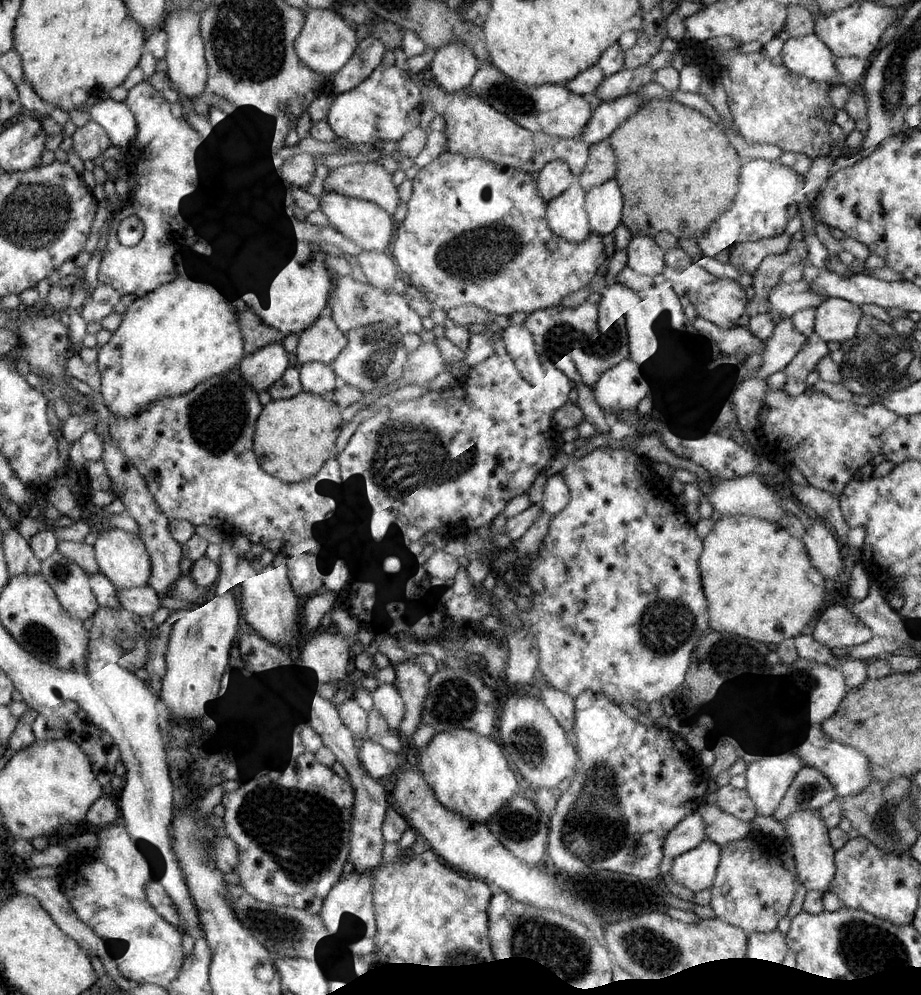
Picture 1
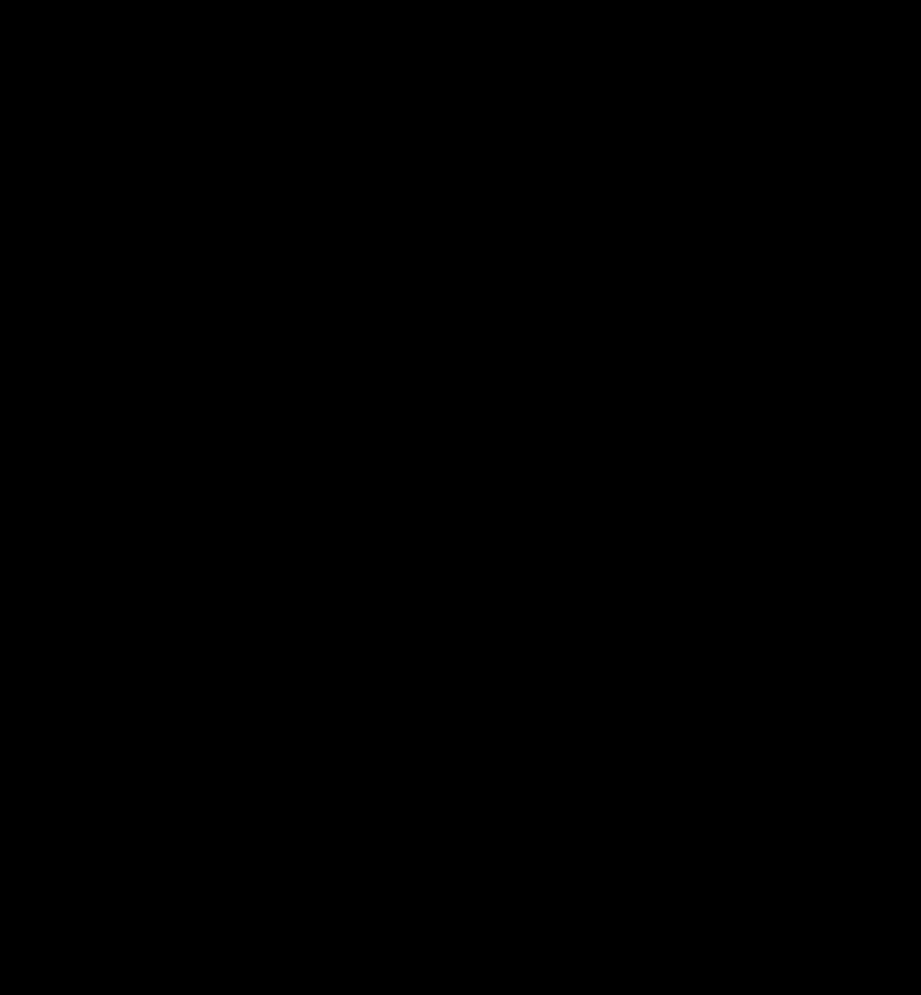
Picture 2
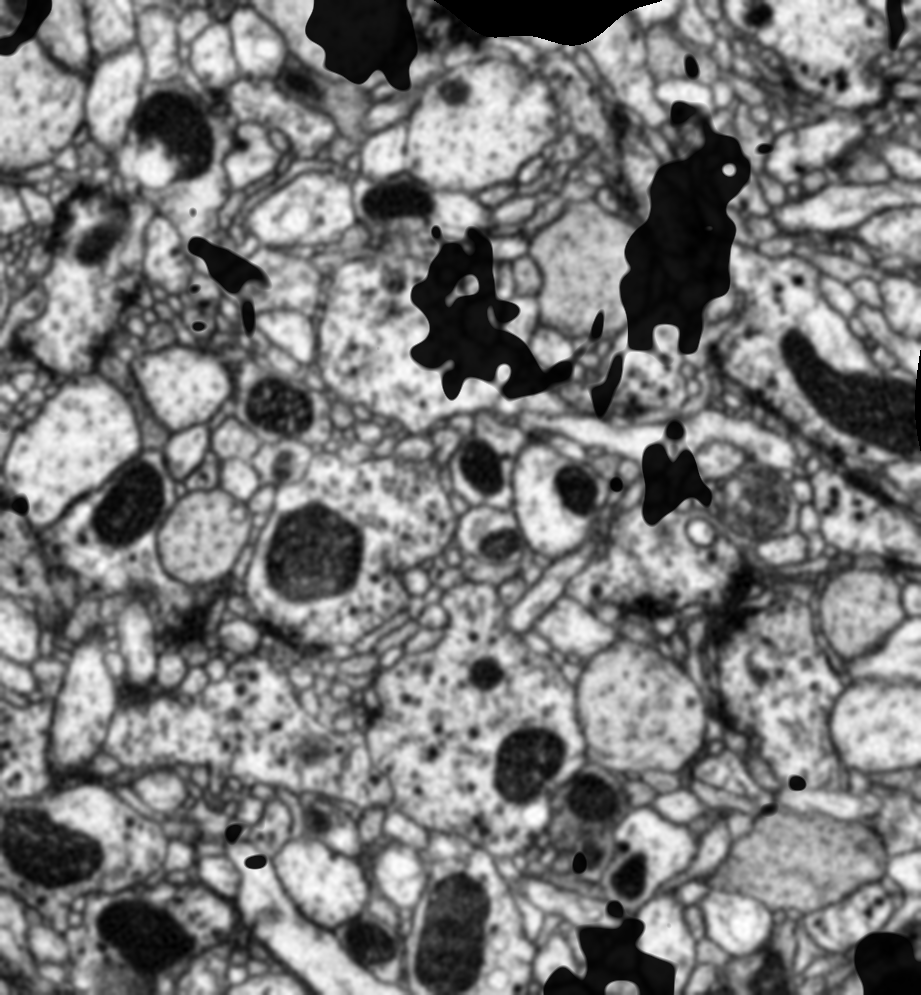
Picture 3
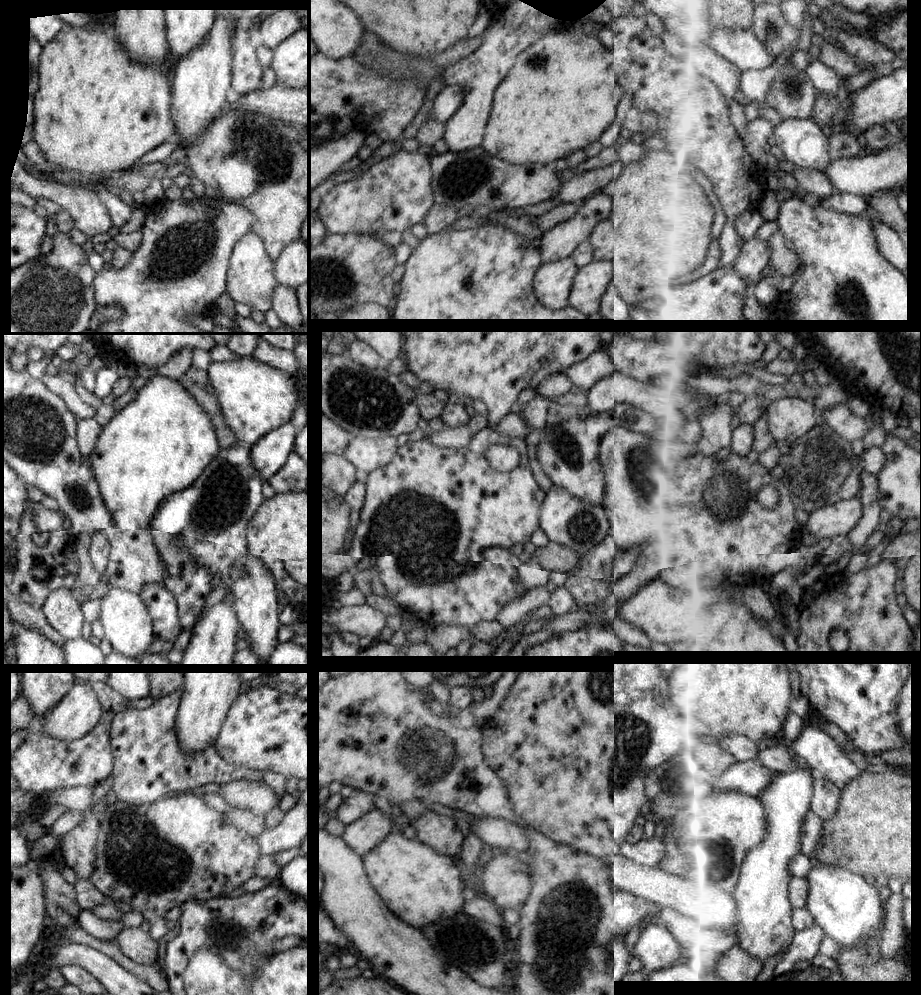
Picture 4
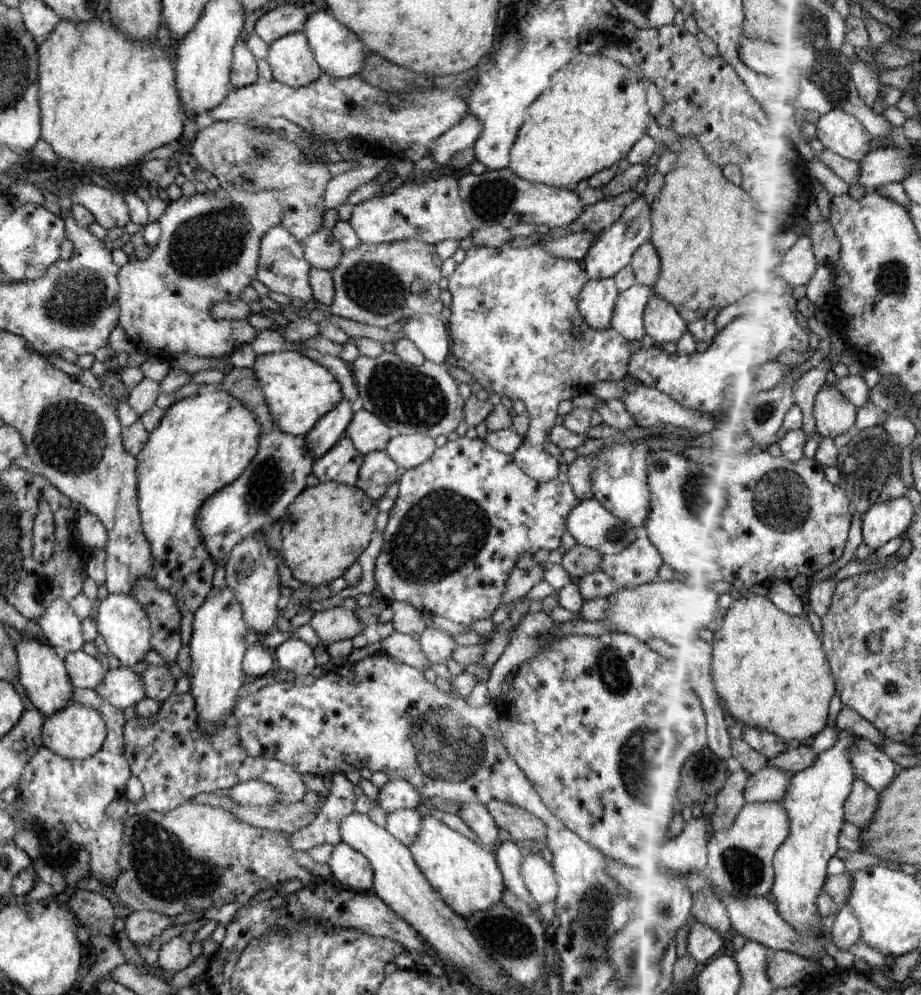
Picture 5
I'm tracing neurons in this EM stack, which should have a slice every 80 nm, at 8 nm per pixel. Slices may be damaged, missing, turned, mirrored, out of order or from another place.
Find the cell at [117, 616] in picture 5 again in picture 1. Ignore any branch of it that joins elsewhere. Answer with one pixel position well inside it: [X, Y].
[122, 557]

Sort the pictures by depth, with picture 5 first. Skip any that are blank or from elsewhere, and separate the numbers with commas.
5, 4, 3, 1

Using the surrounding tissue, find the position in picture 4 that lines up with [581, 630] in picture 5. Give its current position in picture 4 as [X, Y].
[578, 632]

